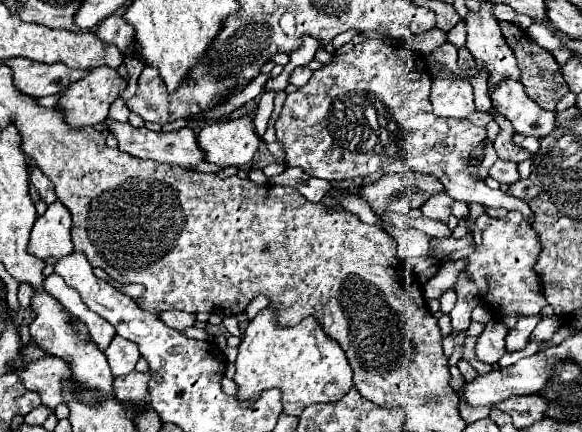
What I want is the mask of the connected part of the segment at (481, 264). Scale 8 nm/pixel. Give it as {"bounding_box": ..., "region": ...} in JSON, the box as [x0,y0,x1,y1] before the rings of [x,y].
{"bounding_box":[423,212,547,316],"region":[[[509,212],[505,218],[491,218],[487,214],[481,214],[477,218],[477,226],[483,234],[481,246],[467,258],[439,266],[437,274],[423,286],[423,296],[439,298],[457,282],[459,274],[465,272],[469,280],[477,286],[481,300],[481,289],[488,289],[483,296],[483,304],[495,316],[539,316],[541,308],[547,306],[547,298],[543,294],[543,280],[535,272],[535,264],[541,254],[539,234],[521,214],[515,212]]]}

